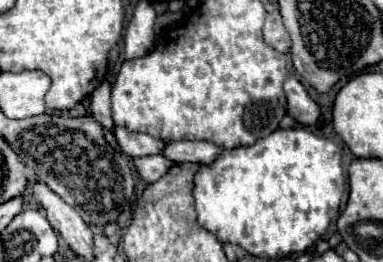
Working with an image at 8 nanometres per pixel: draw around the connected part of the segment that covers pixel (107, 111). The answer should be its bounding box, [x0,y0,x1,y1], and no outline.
[91,81,113,131]

